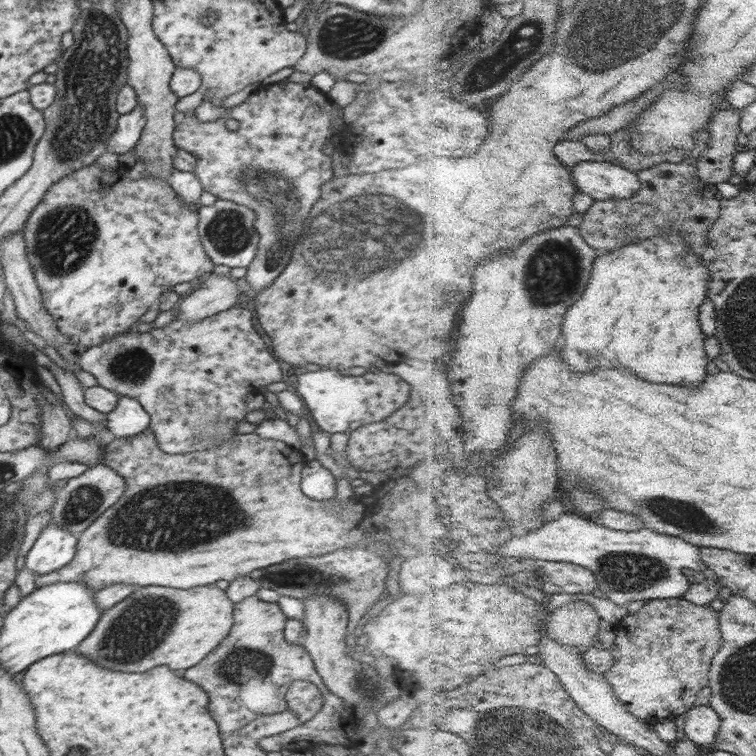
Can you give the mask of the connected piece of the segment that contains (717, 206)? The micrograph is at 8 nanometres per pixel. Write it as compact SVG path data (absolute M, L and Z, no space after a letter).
M690 160L679 163L663 162L640 171L639 177L643 185L636 196L593 203L580 226L584 238L601 253L605 253L662 233L682 231L694 251L702 256L707 249L711 230L723 211L718 186L707 183L700 176L697 164Z

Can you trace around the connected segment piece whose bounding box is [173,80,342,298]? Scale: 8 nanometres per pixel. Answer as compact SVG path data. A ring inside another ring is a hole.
M283 80L281 83L259 88L248 96L246 101L242 102L242 104L238 104L238 106L234 106L233 108L228 108L228 110L226 110L226 115L216 119L216 121L200 122L195 118L194 114L184 115L178 118L175 131L173 132L173 142L177 149L190 152L196 157L196 166L193 173L202 183L203 190L210 192L210 194L214 194L222 200L232 201L241 204L242 206L247 206L248 210L252 210L256 216L256 219L254 219L254 228L259 232L259 247L257 248L254 260L247 266L246 275L246 280L253 289L252 292L256 293L256 298L258 298L259 293L265 288L268 288L281 275L284 267L289 263L293 250L295 249L296 241L298 240L298 237L301 236L301 232L305 227L304 223L310 217L310 210L322 196L322 186L328 181L332 181L334 178L331 156L323 154L322 146L324 146L324 144L329 144L332 136L334 136L342 126L342 122L339 122L336 126L332 126L332 121L337 118L339 110L340 108L332 103L327 94L318 91L312 84L294 84L294 82ZM228 119L238 121L240 127L235 131L228 130L225 126L225 122Z

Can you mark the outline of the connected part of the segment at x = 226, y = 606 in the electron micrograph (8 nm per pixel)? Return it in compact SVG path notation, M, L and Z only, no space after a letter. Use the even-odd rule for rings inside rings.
M214 584L192 589L174 589L166 586L138 588L124 601L105 610L92 633L73 651L86 658L92 658L98 666L118 672L146 672L154 666L162 665L168 666L170 670L180 668L185 671L186 668L198 664L208 652L212 652L212 648L220 646L224 638L232 632L235 604L236 602L228 599L226 590L220 590ZM174 602L178 614L174 610Z

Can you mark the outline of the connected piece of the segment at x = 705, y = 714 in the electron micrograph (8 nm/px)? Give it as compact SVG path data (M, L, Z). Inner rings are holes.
M710 704L687 713L685 732L700 746L714 747L723 728L723 718Z

